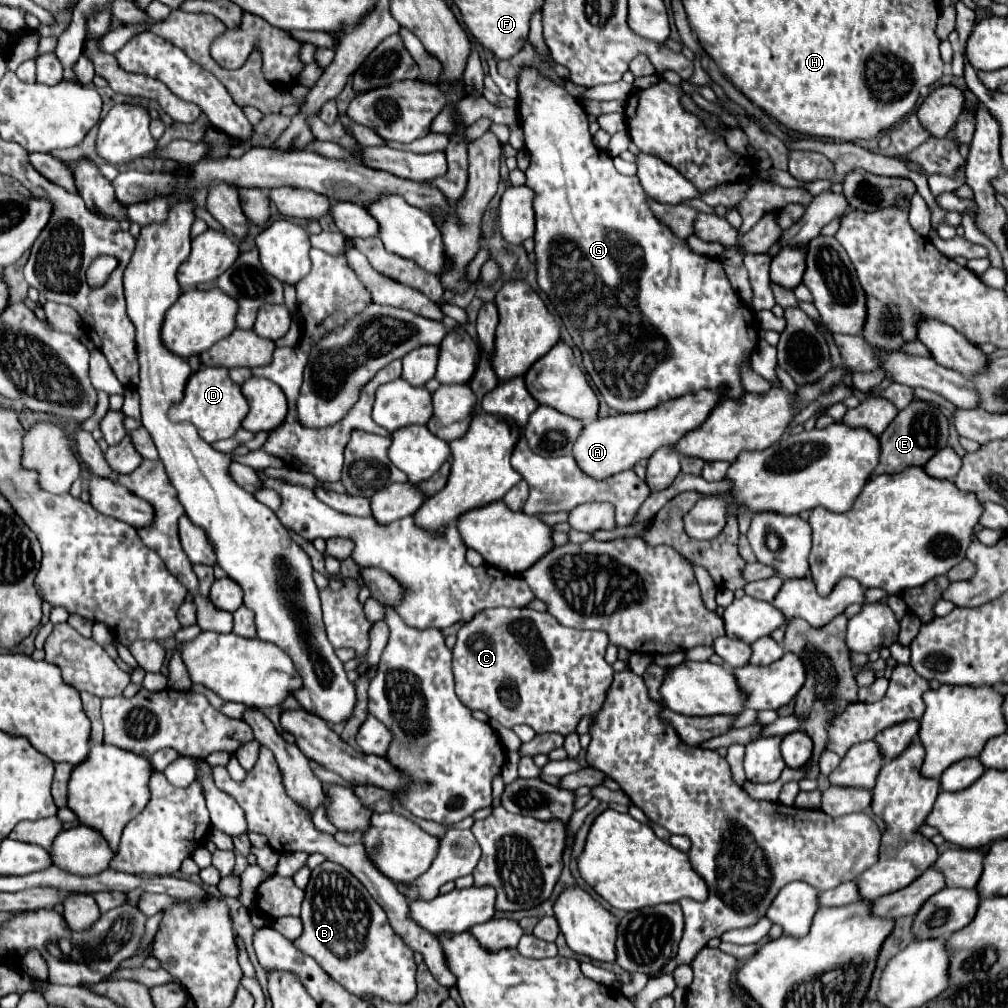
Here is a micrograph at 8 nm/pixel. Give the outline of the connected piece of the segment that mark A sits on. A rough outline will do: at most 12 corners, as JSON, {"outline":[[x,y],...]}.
{"outline":[[703,389],[585,423],[573,445],[593,479],[675,445],[717,403]]}

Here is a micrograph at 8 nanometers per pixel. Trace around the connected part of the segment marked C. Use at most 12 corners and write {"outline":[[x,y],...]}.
{"outline":[[485,609],[455,693],[503,727],[573,733],[613,681],[607,633]]}

